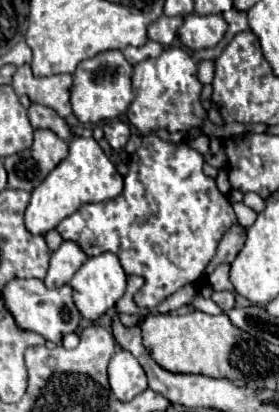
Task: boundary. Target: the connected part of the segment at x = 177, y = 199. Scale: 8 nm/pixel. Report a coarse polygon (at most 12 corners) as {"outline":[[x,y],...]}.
{"outline":[[142,138],[120,196],[58,224],[146,280],[194,284],[236,214],[186,142]]}

